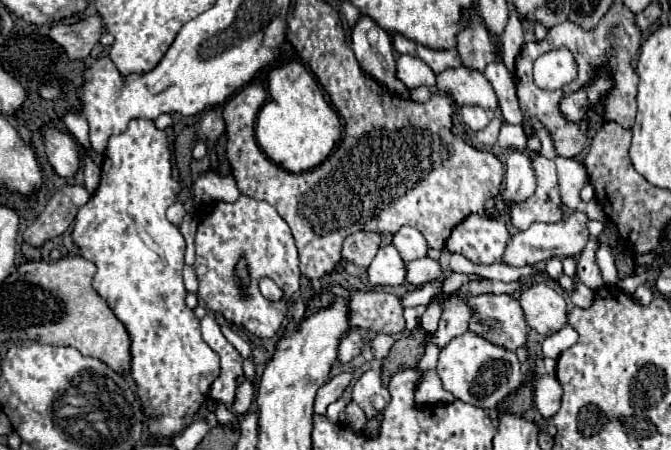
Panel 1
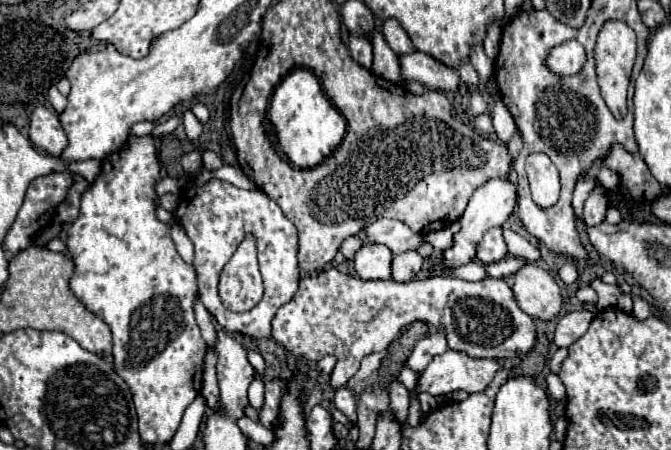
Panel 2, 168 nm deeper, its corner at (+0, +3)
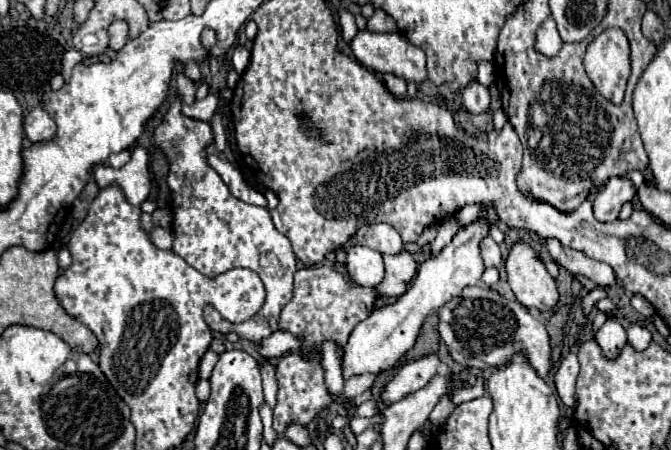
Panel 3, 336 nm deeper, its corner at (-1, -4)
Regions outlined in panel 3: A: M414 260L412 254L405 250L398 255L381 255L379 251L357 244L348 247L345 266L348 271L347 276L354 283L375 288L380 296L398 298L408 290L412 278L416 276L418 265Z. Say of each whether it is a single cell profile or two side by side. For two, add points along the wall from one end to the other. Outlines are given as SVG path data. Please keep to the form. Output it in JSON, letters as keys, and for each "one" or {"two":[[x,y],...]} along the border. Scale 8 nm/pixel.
{"A":{"two":[[383,255],[384,275],[375,288]]}}

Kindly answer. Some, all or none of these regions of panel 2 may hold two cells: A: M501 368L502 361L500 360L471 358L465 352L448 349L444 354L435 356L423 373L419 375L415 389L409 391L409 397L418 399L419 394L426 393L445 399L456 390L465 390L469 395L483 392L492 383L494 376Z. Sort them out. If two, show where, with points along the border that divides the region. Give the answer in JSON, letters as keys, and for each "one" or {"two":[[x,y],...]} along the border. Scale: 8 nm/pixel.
{"A":"one"}

